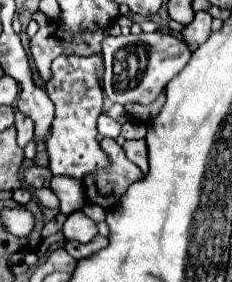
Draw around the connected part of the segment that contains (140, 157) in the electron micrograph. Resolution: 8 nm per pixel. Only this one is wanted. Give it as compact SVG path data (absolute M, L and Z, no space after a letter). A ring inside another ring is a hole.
M127 140L123 144L123 150L125 150L127 158L141 168L143 174L149 172L149 160L147 160L147 144L145 144L145 140Z

